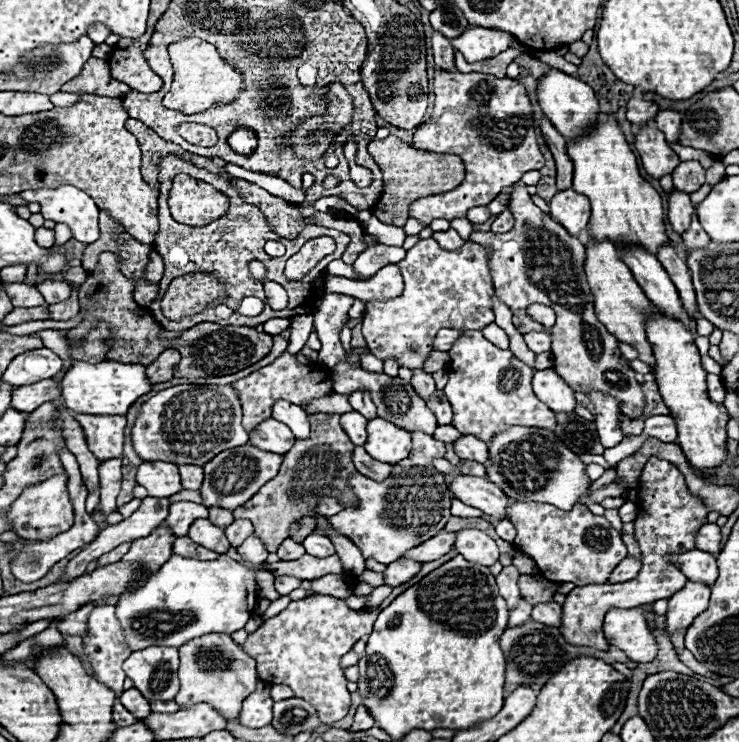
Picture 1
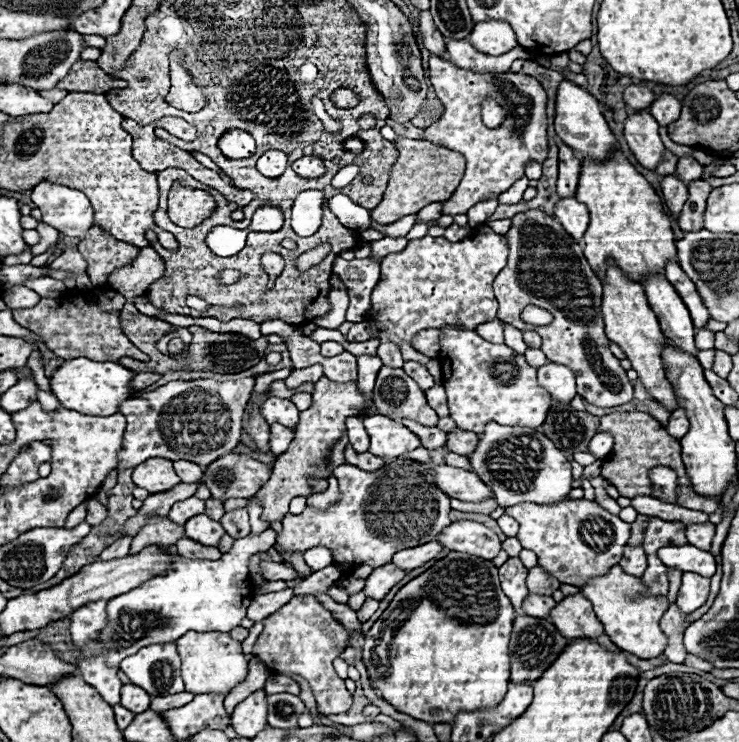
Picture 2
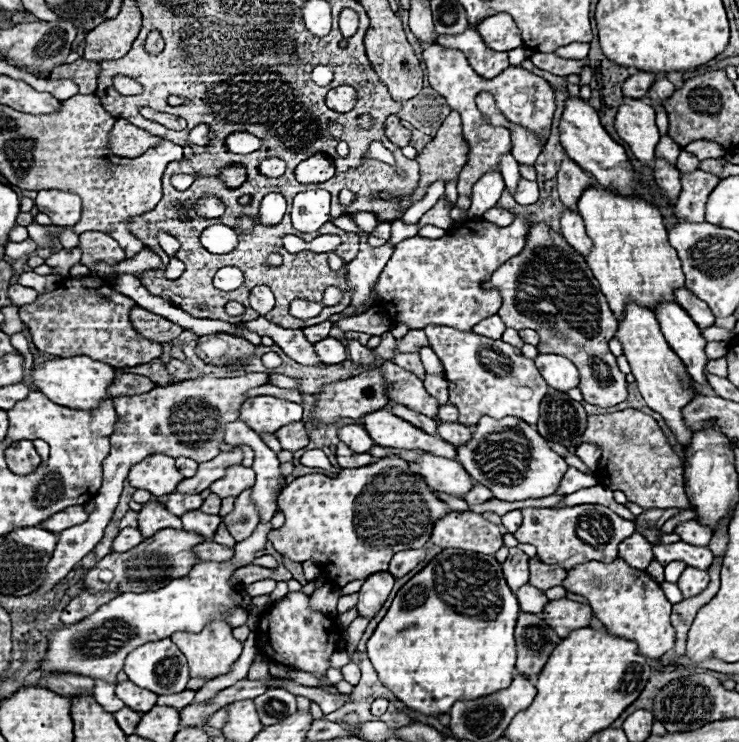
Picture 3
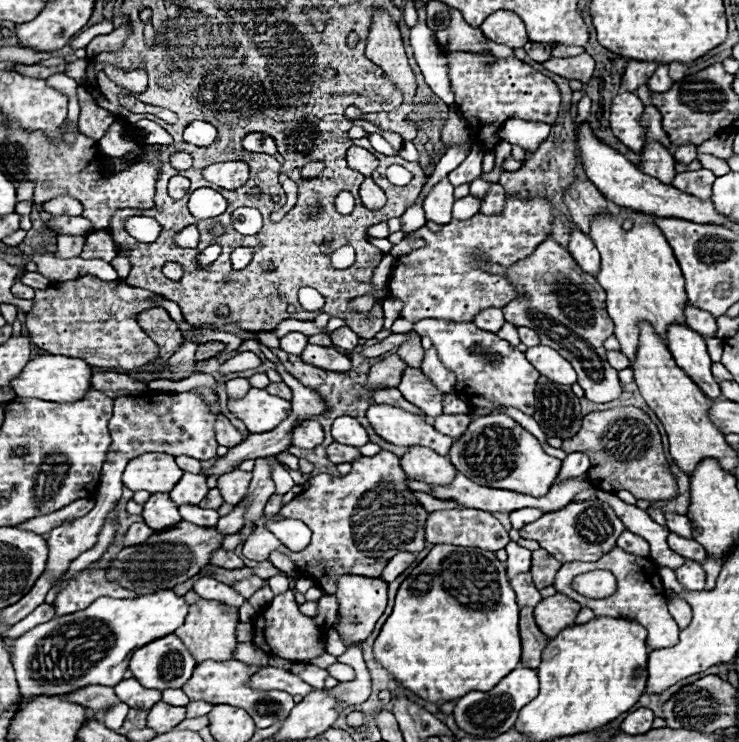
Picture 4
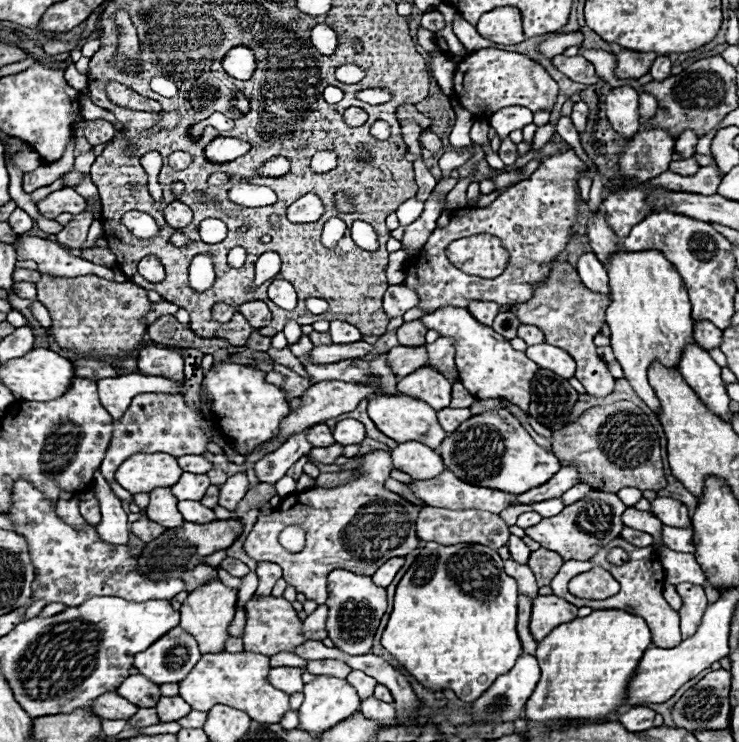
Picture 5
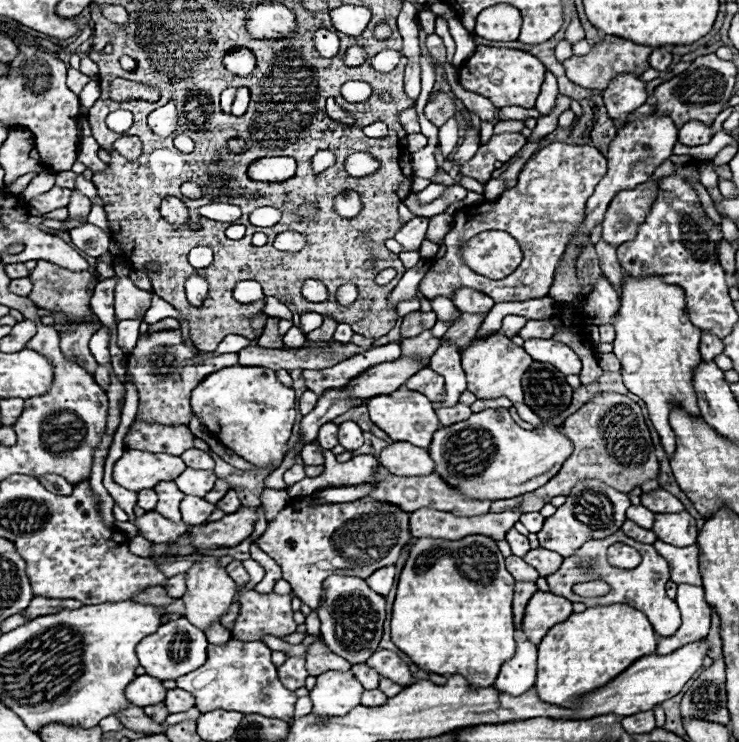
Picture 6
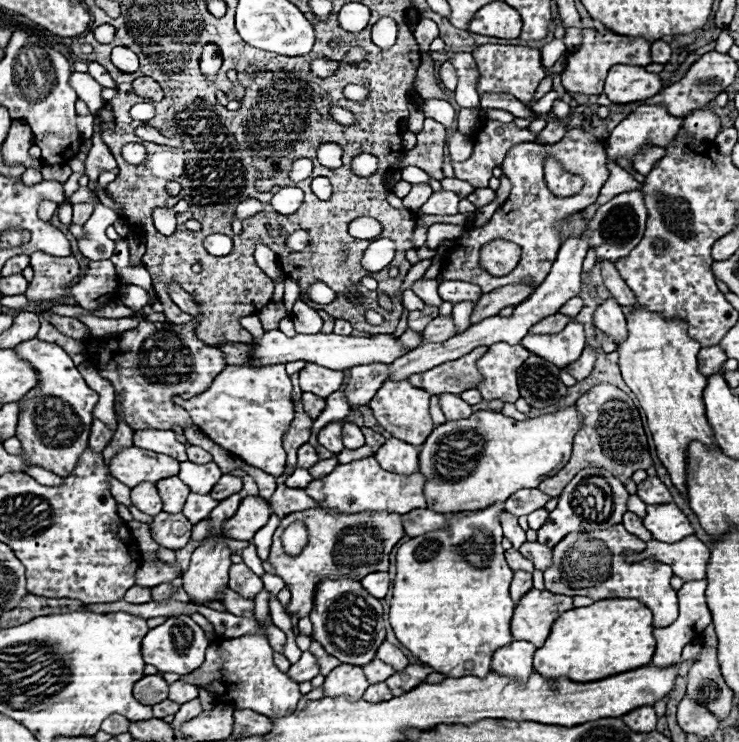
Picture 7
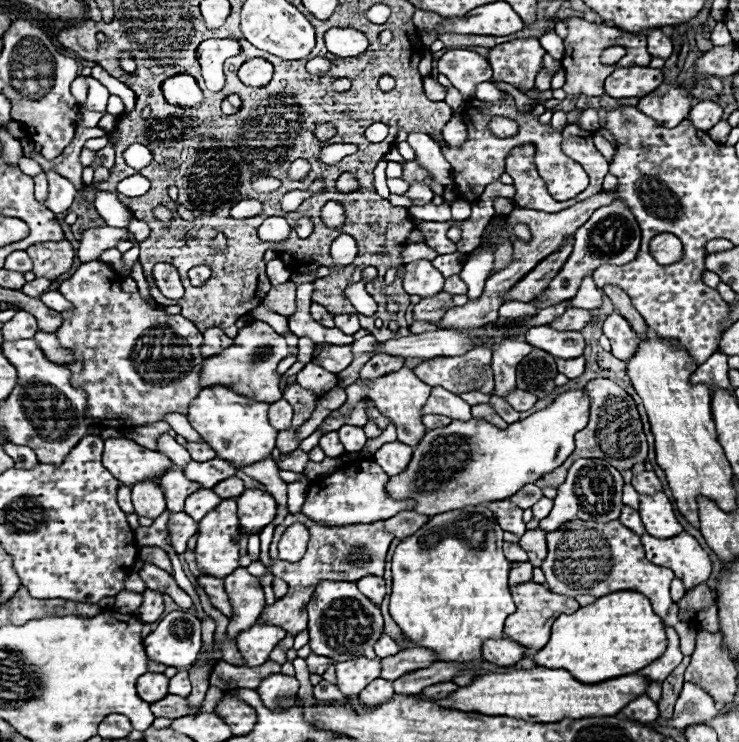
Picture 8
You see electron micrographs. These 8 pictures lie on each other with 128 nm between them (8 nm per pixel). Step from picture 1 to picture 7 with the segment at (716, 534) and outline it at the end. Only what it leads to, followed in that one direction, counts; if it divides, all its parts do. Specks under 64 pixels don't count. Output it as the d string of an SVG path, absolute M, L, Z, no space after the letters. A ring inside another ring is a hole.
M648 476L646 480L642 480L638 484L638 492L636 492L646 504L666 504L672 502L672 494L670 490L656 478L656 476Z

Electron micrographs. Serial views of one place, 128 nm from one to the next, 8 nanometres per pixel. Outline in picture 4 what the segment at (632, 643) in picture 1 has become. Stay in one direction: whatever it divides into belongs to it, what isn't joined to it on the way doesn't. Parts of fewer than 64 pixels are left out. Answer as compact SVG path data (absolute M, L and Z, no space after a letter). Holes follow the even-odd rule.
M614 546L610 552L606 552L606 556L602 556L600 560L596 560L596 562L592 562L592 564L586 564L586 562L566 562L566 564L562 564L562 568L560 568L558 574L556 574L554 588L556 588L558 594L564 594L564 596L580 602L582 606L592 608L596 616L628 618L628 620L640 622L640 624L648 630L646 646L648 646L650 650L668 648L668 646L678 644L680 628L678 628L678 624L674 622L674 618L670 616L670 612L668 612L664 586L662 586L662 580L660 580L660 574L658 574L658 564L654 564L654 560L650 560L650 558L634 556L634 554L628 554L628 552L624 552L622 548ZM598 568L606 568L606 570L610 570L610 572L616 576L616 580L618 580L618 590L616 590L612 596L594 600L594 598L580 596L578 592L574 592L574 590L570 588L570 582L572 582L574 576L578 576L578 574L582 574L582 572L598 570Z

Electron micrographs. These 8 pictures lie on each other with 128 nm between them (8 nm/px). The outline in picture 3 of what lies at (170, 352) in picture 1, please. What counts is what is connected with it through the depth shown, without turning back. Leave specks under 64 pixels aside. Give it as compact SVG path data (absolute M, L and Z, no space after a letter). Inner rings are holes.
M118 374L114 378L114 382L108 386L108 396L134 396L134 394L142 394L142 392L150 392L150 388L154 388L156 384L152 380L148 380L146 376L140 374Z

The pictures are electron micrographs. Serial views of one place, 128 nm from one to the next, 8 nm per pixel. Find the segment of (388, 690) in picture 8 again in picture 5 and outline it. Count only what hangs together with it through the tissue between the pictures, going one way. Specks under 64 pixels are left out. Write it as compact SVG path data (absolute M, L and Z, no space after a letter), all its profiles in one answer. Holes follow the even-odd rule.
M374 696L364 698L360 710L362 710L366 716L370 716L372 720L378 720L380 724L386 724L386 726L392 726L392 724L394 724L394 716L396 716L394 706L388 704L388 702L382 702L382 700L374 698Z

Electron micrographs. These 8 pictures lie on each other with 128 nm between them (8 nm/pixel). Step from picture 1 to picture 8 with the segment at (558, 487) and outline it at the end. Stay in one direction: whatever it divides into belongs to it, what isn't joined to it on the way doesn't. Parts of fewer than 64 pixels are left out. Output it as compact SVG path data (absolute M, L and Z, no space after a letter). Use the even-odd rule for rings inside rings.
M584 388L566 390L544 410L500 430L486 420L452 420L446 428L426 432L416 446L408 468L392 476L386 492L394 500L414 500L414 512L426 516L484 504L486 500L504 500L514 496L526 484L558 468L574 452L574 434L588 424L590 398Z

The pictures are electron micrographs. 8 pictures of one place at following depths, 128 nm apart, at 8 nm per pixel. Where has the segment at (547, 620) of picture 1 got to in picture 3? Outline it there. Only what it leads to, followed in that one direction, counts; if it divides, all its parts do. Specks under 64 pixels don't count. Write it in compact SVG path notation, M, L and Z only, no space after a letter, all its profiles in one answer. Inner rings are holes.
M524 584L516 590L518 602L520 602L520 610L522 612L530 612L530 614L540 614L542 608L546 606L548 598L544 596L544 592L538 592L538 588L534 588L532 584Z

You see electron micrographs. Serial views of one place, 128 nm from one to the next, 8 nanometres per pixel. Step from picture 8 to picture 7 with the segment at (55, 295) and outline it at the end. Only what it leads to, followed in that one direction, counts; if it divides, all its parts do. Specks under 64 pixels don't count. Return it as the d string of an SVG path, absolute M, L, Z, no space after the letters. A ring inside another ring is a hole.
M82 314L78 316L78 320L82 324L86 324L90 328L90 334L94 336L112 336L112 334L120 334L120 332L126 332L126 330L132 330L136 328L138 320L132 320L132 318L118 318L118 320L112 320L112 318L98 318L98 316L92 316L92 314Z

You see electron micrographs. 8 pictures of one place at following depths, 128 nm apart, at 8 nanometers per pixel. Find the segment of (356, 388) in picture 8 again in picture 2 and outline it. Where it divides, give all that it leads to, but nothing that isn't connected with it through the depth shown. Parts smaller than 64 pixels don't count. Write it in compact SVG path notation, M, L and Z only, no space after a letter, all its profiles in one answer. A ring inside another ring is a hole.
M382 414L366 416L364 426L366 426L366 432L370 434L368 452L372 452L374 456L398 458L400 454L422 446L416 434L412 434L404 424L388 416L382 416ZM444 452L444 460L446 460L450 466L470 470L470 464L468 464L468 458L466 458L466 456L460 456L460 454L454 454L454 452Z

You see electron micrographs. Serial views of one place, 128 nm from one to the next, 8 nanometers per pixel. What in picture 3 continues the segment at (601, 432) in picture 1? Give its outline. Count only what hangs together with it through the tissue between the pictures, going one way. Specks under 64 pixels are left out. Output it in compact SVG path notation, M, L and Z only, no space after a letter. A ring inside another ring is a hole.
M580 444L574 452L590 470L596 470L598 460L600 460L600 450L594 444Z

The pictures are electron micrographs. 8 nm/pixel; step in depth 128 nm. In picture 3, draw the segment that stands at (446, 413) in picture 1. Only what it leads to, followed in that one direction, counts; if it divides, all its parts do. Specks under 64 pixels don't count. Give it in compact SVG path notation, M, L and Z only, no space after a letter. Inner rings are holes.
M426 374L424 386L434 398L438 398L440 406L448 402L448 380L442 374Z

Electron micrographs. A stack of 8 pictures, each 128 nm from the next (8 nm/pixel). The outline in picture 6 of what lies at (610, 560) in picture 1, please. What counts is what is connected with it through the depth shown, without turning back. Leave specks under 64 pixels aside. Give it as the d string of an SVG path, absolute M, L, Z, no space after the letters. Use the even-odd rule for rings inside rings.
M584 480L578 482L572 492L566 496L566 502L546 518L544 528L538 532L538 542L542 548L550 548L560 556L572 556L580 544L590 538L606 538L612 532L620 530L624 524L626 508L630 506L628 494L600 482L600 480Z

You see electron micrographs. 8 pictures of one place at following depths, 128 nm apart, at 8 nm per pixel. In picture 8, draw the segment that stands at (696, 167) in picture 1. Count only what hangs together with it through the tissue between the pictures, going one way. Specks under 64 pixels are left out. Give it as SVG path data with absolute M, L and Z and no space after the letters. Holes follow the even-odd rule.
M702 100L690 110L690 120L696 128L710 130L718 120L722 120L722 106L712 102L712 100Z

